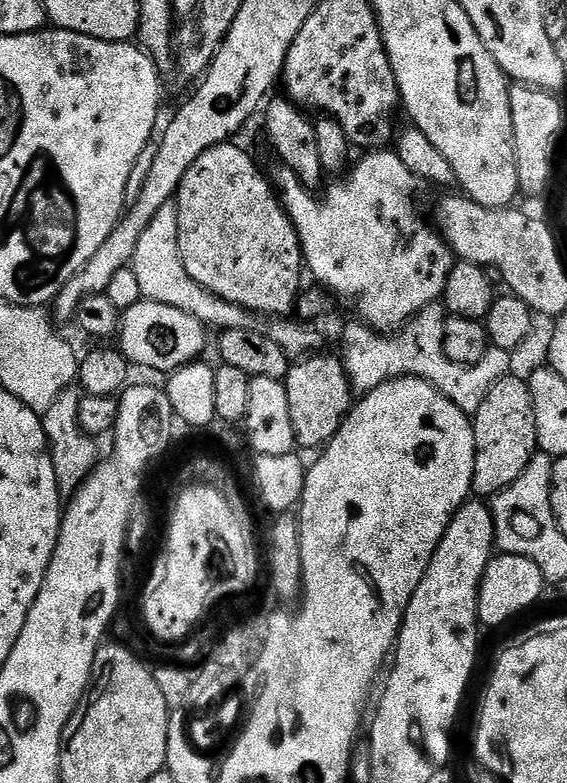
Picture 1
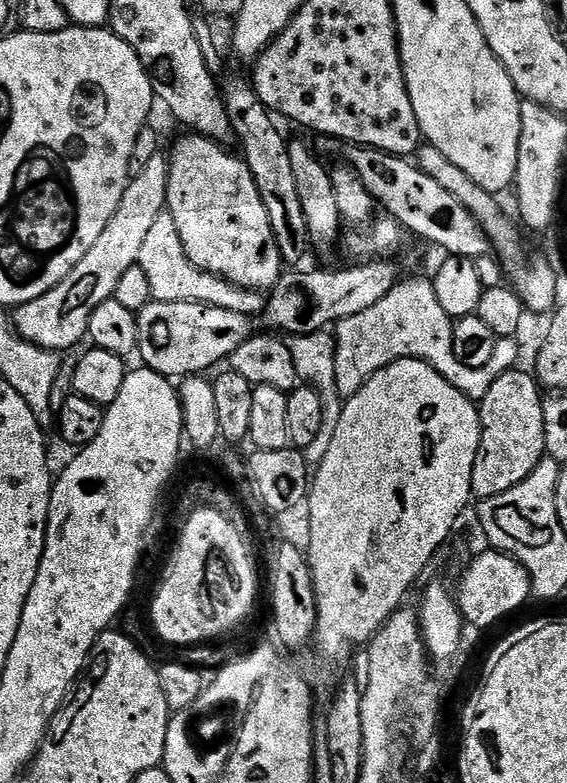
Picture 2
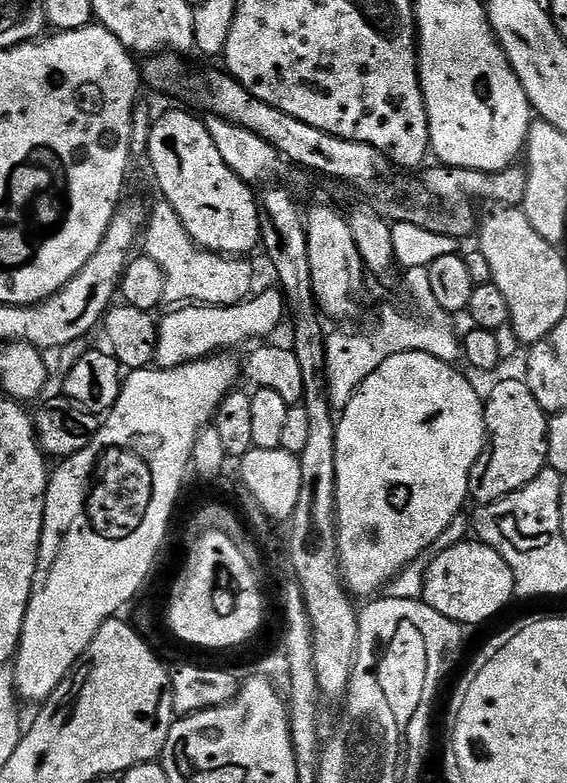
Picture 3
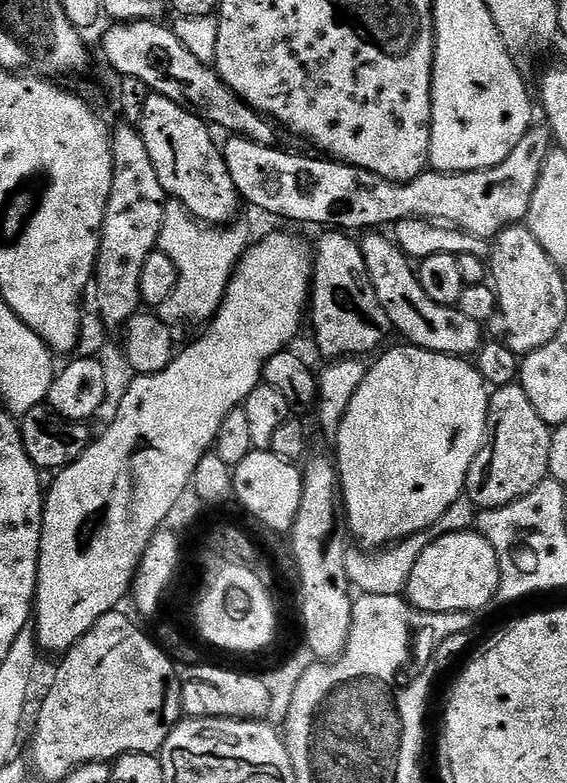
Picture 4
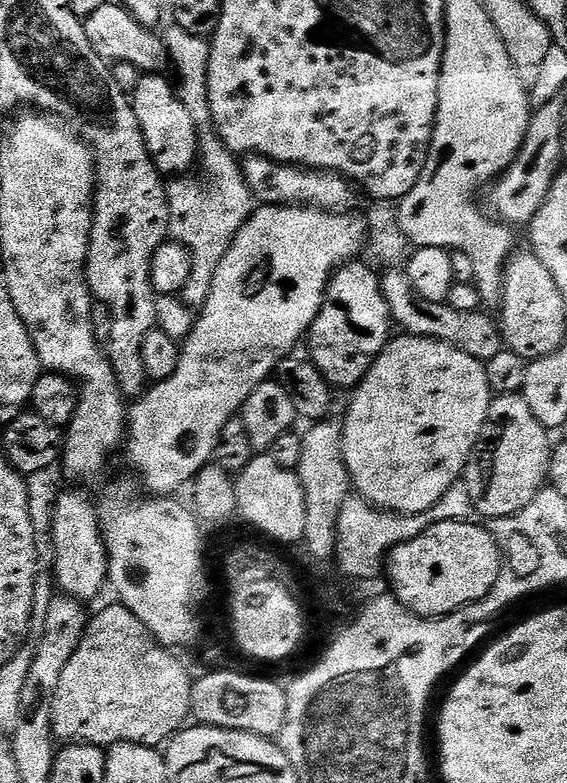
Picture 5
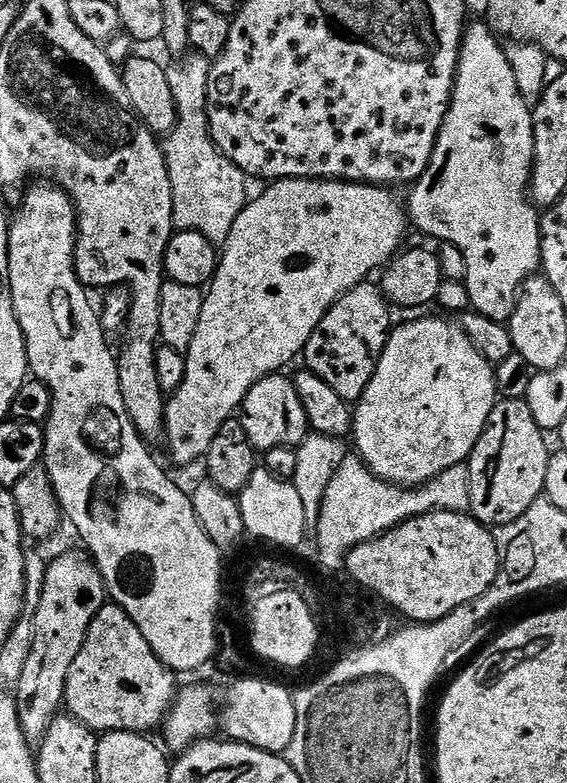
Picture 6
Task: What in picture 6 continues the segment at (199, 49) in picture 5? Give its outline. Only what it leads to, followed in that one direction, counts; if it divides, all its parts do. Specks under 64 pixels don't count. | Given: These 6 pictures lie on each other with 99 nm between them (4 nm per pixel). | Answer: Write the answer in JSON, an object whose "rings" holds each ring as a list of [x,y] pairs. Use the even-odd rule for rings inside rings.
{"rings":[[[188,54],[182,63],[168,68],[170,90],[176,103],[176,124],[163,137],[162,147],[168,162],[172,191],[172,223],[181,232],[197,232],[210,243],[223,246],[228,240],[238,214],[250,199],[249,177],[230,158],[226,158],[212,141],[208,125],[208,83],[212,65],[204,56]]]}

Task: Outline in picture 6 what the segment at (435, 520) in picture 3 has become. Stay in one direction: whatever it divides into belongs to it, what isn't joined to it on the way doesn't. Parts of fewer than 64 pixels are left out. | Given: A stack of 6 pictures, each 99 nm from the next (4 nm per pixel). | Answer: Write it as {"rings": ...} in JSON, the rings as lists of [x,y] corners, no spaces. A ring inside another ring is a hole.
{"rings":[[[439,315],[436,316],[424,316],[421,320],[412,320],[409,324],[397,323],[393,327],[392,333],[388,335],[388,345],[385,346],[382,358],[374,370],[374,378],[370,378],[370,386],[366,386],[362,398],[354,408],[351,439],[353,441],[356,440],[356,448],[360,451],[357,452],[359,459],[364,461],[365,466],[379,480],[388,480],[392,484],[398,484],[406,488],[429,484],[438,474],[442,474],[444,470],[450,470],[450,466],[458,466],[465,463],[468,457],[471,456],[478,438],[484,433],[484,427],[492,413],[492,407],[495,406],[498,399],[494,365],[473,346],[470,338],[464,333],[464,329],[460,327],[459,323],[452,321],[451,324],[448,321],[451,319],[441,318]]]}

